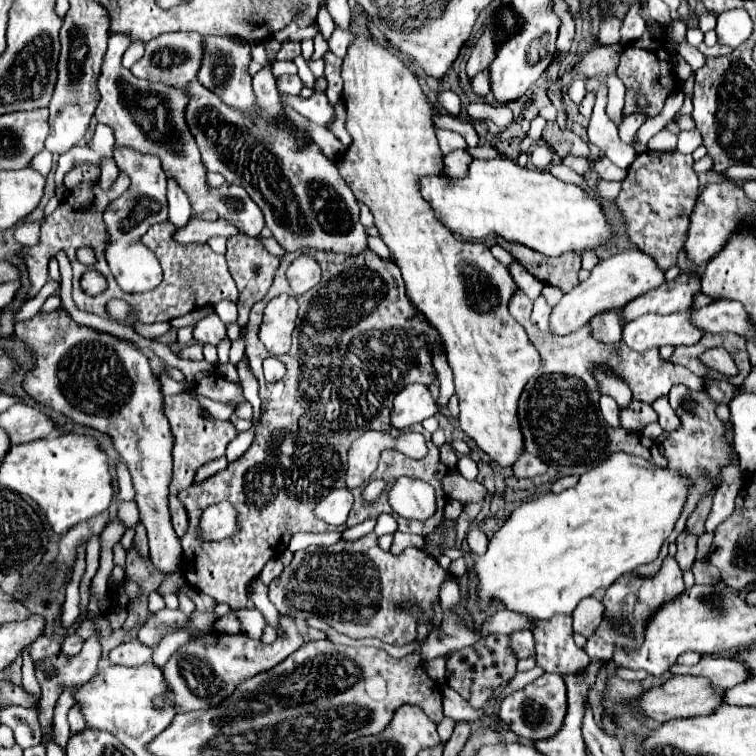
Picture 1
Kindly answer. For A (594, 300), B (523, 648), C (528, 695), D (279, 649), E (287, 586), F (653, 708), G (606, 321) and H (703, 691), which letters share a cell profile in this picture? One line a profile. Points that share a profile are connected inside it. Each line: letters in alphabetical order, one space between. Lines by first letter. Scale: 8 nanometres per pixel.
A
B
C
D
E
F H
G

